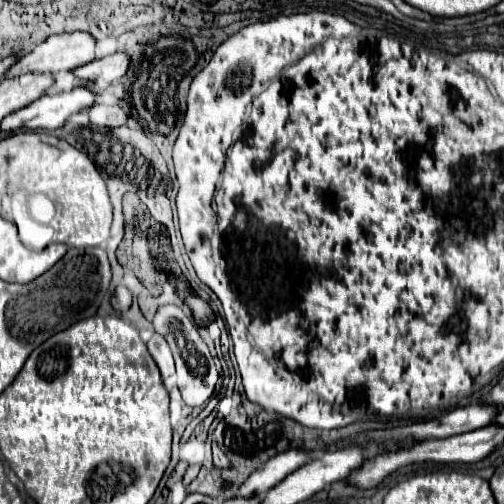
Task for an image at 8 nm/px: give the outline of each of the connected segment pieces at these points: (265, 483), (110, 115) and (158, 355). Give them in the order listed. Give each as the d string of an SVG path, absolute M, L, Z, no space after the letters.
M286 451L274 455L262 469L254 471L238 489L240 497L250 497L250 495L260 495L264 497L276 483L280 483L288 473L296 471L310 459L308 451Z
M94 103L94 107L88 107L86 113L88 113L92 123L106 125L106 127L120 127L128 119L128 111L124 111L118 105L100 105L100 103Z
M154 335L154 337L148 341L148 351L150 351L150 355L154 357L156 365L160 367L162 377L164 377L164 379L172 377L172 375L174 375L174 359L172 359L172 353L170 353L168 343L166 343L160 335Z

